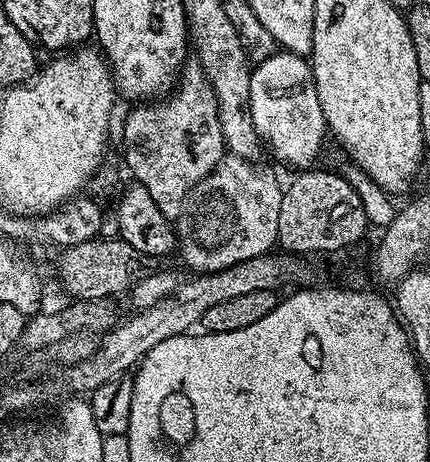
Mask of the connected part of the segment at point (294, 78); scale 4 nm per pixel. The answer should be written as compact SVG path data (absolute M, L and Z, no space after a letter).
M279 50L271 58L259 62L251 71L251 122L259 134L262 145L273 151L277 160L290 164L293 170L309 170L314 167L321 143L327 140L327 129L323 118L323 106L319 106L319 90L315 86L313 65L304 56Z

